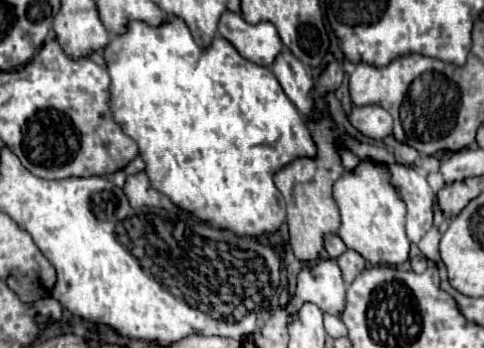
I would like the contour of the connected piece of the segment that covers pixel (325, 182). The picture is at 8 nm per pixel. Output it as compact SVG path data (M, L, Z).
M332 62L332 64L328 64L324 74L314 84L314 96L318 100L320 112L324 114L324 118L320 122L308 122L308 128L310 128L314 142L318 146L318 158L316 160L298 158L274 176L274 184L278 186L278 190L282 192L282 196L286 200L292 252L304 264L318 260L318 256L324 248L324 238L328 234L336 234L338 226L340 226L340 212L338 212L338 206L334 204L334 198L332 198L332 186L344 174L336 146L334 146L334 138L340 134L340 130L334 130L334 122L328 118L328 108L326 108L322 96L330 90L336 90L342 84L342 78L344 78L342 62L340 64Z

